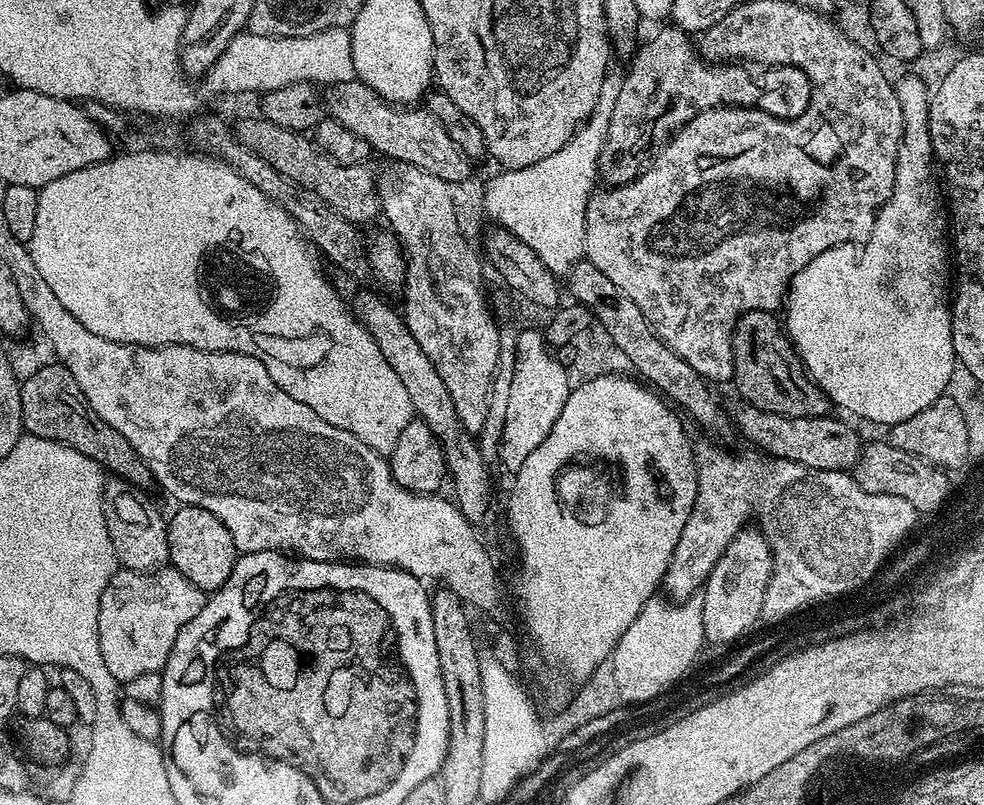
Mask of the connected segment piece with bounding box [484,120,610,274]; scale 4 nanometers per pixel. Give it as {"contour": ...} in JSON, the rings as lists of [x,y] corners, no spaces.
{"contour":[[[590,120],[592,121],[592,128],[585,128],[583,124],[576,129],[575,136],[572,141],[562,150],[558,150],[558,154],[550,154],[550,158],[542,158],[542,162],[534,162],[534,166],[526,166],[525,168],[518,168],[515,170],[504,170],[496,176],[488,184],[488,189],[484,192],[484,208],[490,215],[496,216],[495,223],[499,227],[505,228],[508,232],[513,232],[515,236],[522,242],[526,242],[526,246],[532,248],[532,252],[539,258],[540,263],[548,267],[549,272],[553,274],[567,273],[568,268],[581,257],[584,250],[584,234],[590,223],[590,203],[588,204],[588,195],[592,192],[592,183],[597,183],[598,169],[600,166],[600,151],[604,145],[604,135],[610,126],[610,120]]]}

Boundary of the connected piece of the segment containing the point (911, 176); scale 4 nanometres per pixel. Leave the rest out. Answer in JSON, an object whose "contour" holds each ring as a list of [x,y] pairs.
{"contour":[[[904,76],[894,84],[896,97],[902,106],[902,118],[904,119],[904,133],[898,146],[898,158],[896,159],[896,185],[892,196],[880,207],[880,213],[876,216],[876,225],[870,234],[870,238],[862,244],[843,244],[837,248],[826,250],[820,256],[815,256],[804,269],[790,281],[790,287],[786,293],[786,309],[788,308],[788,324],[786,331],[796,351],[800,353],[804,367],[809,376],[828,395],[833,405],[841,404],[848,412],[857,412],[876,424],[891,426],[918,414],[918,410],[926,410],[939,396],[949,391],[948,383],[957,375],[958,361],[954,350],[954,338],[952,337],[952,309],[950,307],[950,240],[946,233],[950,228],[950,220],[946,215],[946,204],[942,199],[942,180],[938,175],[937,165],[934,163],[932,150],[932,138],[928,125],[930,111],[930,88],[924,85],[920,76]]]}

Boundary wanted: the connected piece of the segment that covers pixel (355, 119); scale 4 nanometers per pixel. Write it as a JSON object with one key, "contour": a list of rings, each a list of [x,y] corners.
{"contour":[[[340,78],[329,84],[332,85],[322,92],[325,113],[331,119],[342,122],[342,126],[346,126],[346,130],[354,130],[354,134],[358,134],[358,138],[362,138],[368,143],[369,149],[376,151],[377,148],[382,155],[388,156],[384,158],[418,166],[422,170],[442,178],[449,186],[457,186],[456,184],[462,183],[471,174],[472,168],[474,168],[473,161],[469,160],[466,154],[462,154],[458,150],[458,146],[454,146],[450,134],[446,134],[446,126],[442,126],[442,122],[436,114],[428,111],[427,107],[389,104],[374,89],[355,78]]]}

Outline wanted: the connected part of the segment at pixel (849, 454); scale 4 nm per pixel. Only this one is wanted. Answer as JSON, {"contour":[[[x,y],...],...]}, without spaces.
{"contour":[[[745,403],[743,407],[736,412],[736,424],[740,427],[741,434],[752,443],[749,445],[755,446],[761,453],[835,472],[855,469],[860,457],[862,439],[860,440],[859,434],[854,429],[847,428],[842,421],[832,420],[831,415],[783,416],[756,408],[750,403]]]}

